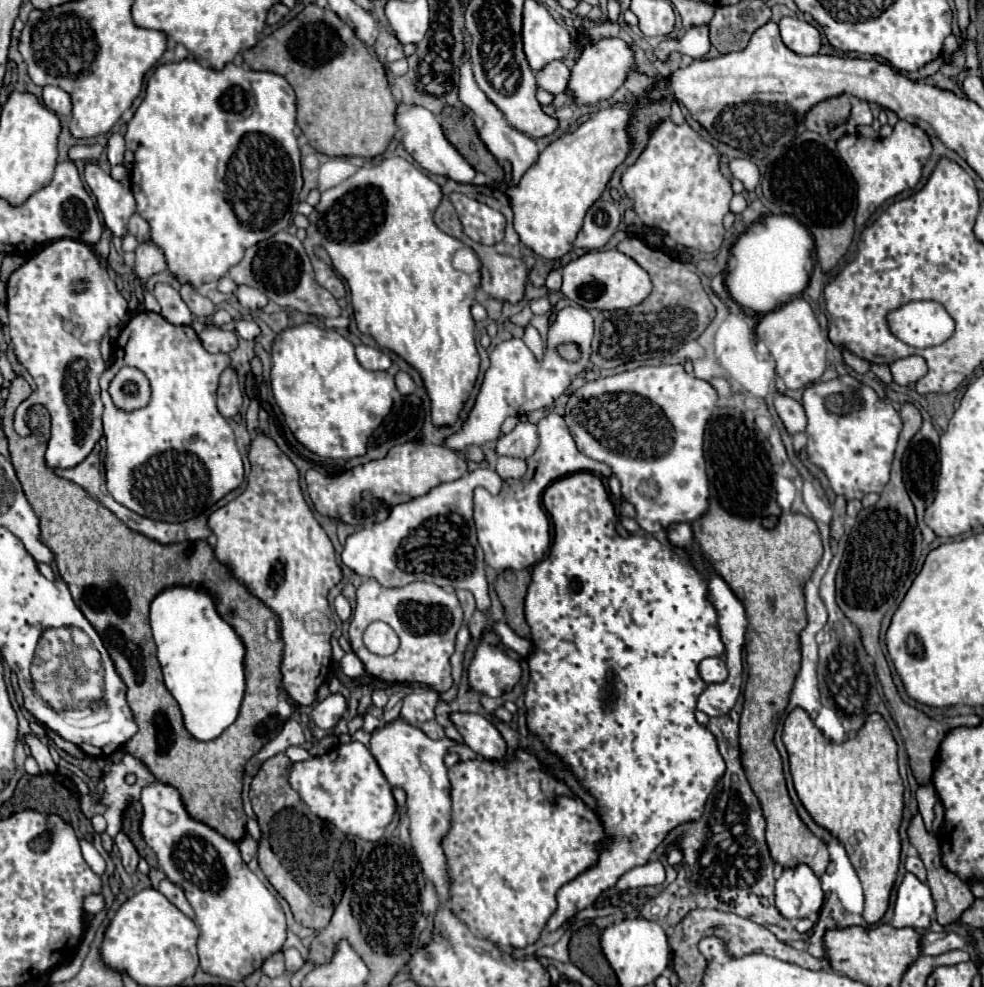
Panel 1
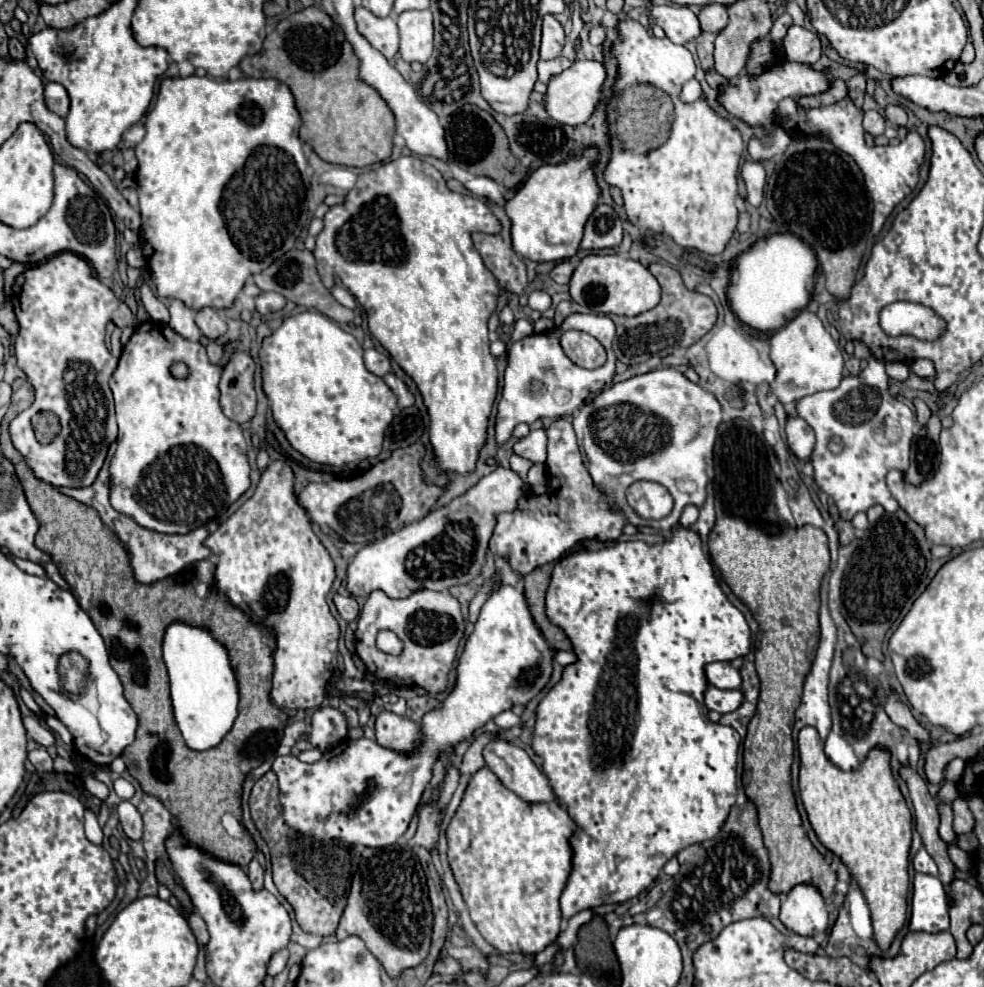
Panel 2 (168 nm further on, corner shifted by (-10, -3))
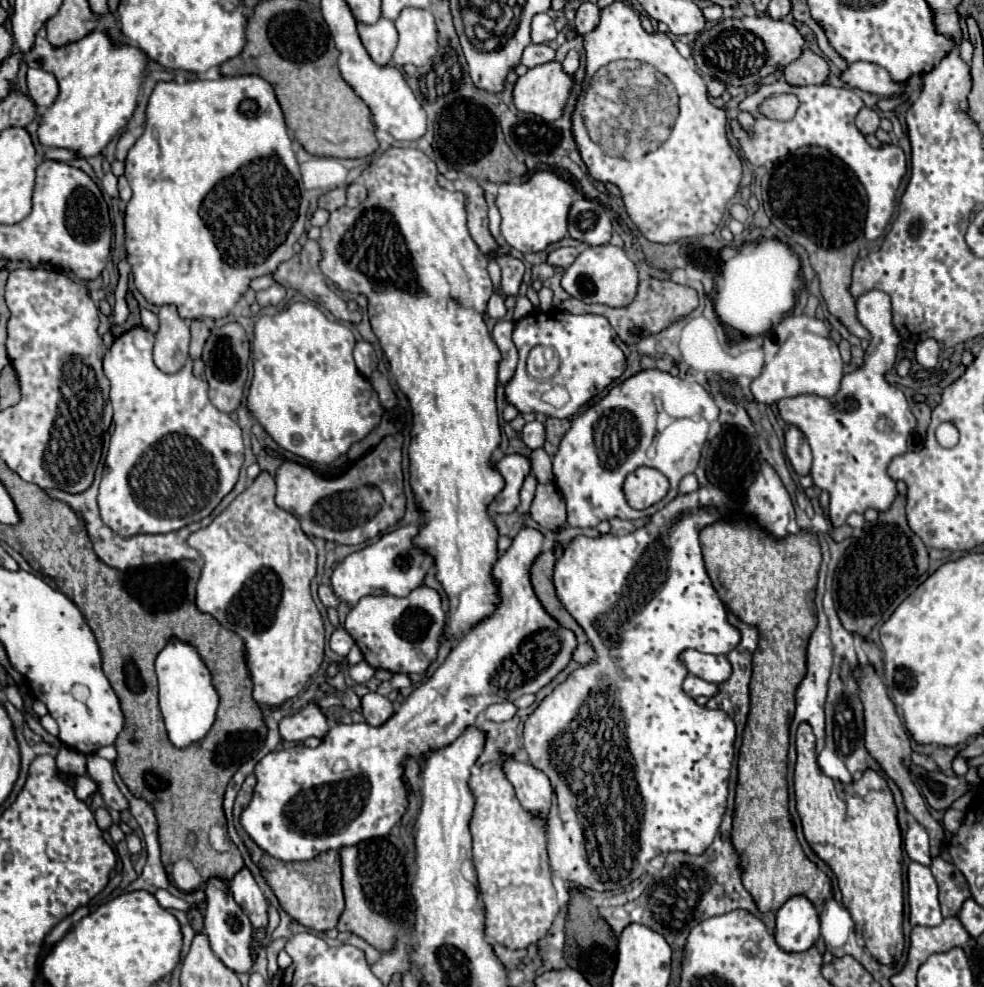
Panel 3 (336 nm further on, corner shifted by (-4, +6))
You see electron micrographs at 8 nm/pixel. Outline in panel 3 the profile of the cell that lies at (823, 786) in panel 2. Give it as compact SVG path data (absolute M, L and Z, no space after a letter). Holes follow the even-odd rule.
M801 724L797 730L797 764L795 764L795 798L797 812L803 824L803 834L811 850L833 870L843 894L843 904L849 910L855 928L863 934L865 948L879 964L893 964L903 954L903 840L897 824L897 808L887 782L873 770L865 770L861 780L843 786L827 778L817 766L815 736L809 724Z

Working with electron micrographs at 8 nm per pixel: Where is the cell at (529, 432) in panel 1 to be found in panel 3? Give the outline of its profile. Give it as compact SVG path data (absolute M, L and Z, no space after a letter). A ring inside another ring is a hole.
M537 418L537 420L529 422L529 424L525 424L525 428L523 428L523 432L521 432L521 440L523 440L531 450L541 448L543 442L545 442L545 424L543 424L543 420Z

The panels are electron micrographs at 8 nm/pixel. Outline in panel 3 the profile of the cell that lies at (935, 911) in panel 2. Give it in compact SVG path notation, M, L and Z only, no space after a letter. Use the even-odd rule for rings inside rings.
M911 862L907 870L909 882L909 906L911 906L911 924L913 926L939 926L943 922L939 900L937 900L937 882L931 870L923 864Z

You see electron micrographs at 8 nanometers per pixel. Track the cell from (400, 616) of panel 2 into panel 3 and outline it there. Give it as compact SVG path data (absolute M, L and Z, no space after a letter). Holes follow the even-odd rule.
M419 586L405 598L389 594L361 598L357 606L347 614L345 630L359 644L363 658L373 668L401 674L423 674L437 658L445 620L447 614L441 608L439 594L433 588Z

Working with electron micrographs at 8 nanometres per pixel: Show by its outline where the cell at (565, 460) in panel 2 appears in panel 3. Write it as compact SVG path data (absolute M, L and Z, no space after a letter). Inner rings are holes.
M545 418L545 428L547 428L547 440L545 440L545 452L549 456L553 456L559 448L561 438L565 436L565 432L569 430L569 420L559 420L559 418Z

